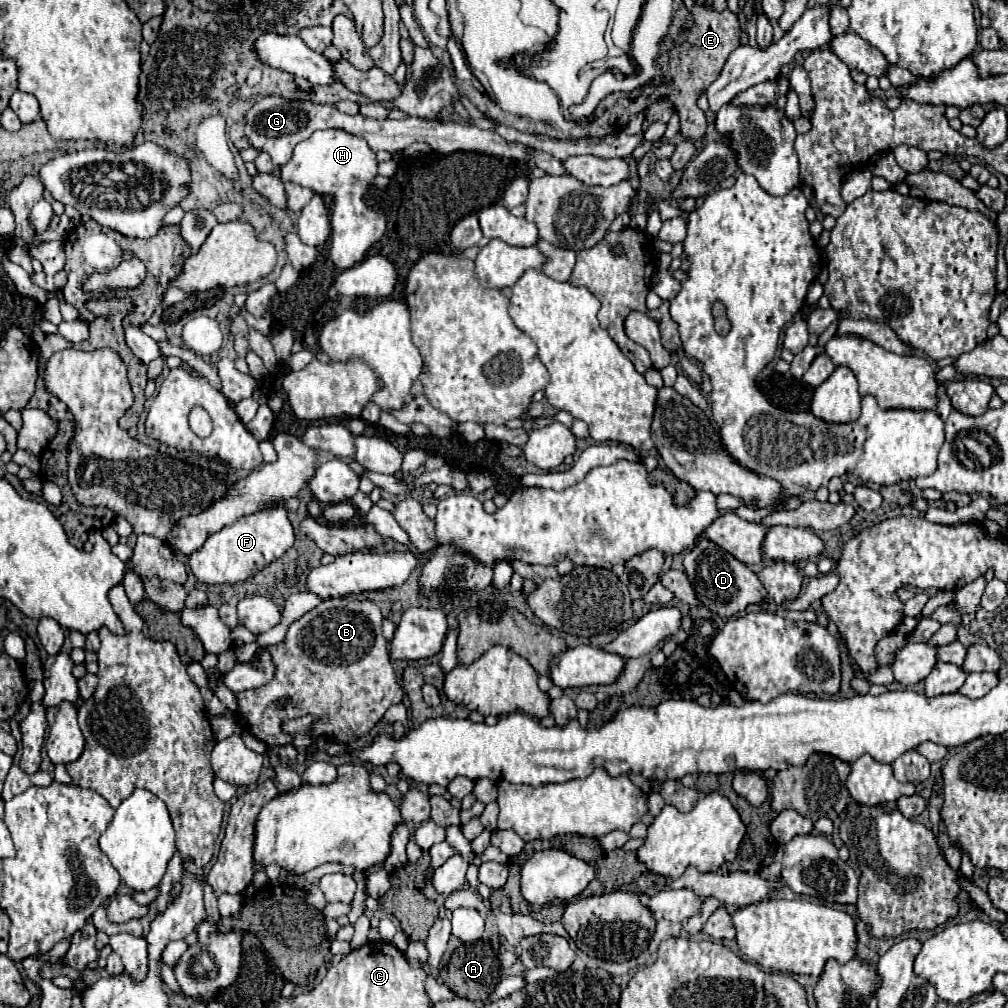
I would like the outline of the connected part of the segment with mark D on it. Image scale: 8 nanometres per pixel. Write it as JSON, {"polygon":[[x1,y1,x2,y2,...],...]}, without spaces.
{"polygon":[[704,536,698,538,696,546,686,554,684,568,686,568,686,574,688,574,688,578,690,578,692,586,694,586,696,596,700,598,700,602,706,608,710,608,712,612,716,612,718,616,740,614,748,606,768,600,768,592,764,590,758,574,752,572,740,560,736,560,730,552,716,546,712,540,708,540]]}

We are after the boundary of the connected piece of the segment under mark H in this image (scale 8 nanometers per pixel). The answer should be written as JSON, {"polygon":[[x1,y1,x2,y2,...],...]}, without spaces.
{"polygon":[[318,130,310,138,302,140,288,164,280,166,280,178,284,182,294,182,306,186,322,196,332,196,334,207,331,214,330,258,340,268,352,268,362,262,368,248,376,244,386,232,386,218,380,214,368,216,366,192,378,174,376,154,368,150,368,144,354,134,344,134,344,130]]}

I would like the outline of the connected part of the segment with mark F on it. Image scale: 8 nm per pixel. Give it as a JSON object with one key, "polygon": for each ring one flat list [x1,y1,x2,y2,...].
{"polygon":[[264,508,260,512,238,518,234,524,210,534,200,550,192,552,188,564,196,580,204,584,234,584,244,582,264,570,270,562,284,556,284,552,294,544,294,530,288,520,286,508]]}

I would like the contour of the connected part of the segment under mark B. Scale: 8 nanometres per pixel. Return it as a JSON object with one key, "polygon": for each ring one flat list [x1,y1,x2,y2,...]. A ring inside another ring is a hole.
{"polygon":[[328,598,314,610,294,620,288,626,284,642,268,646,268,652,272,654,272,662,276,666,274,678,260,688,236,694,240,704,240,726,244,726,246,732,252,732,268,746,284,746,292,742,292,734,284,732,282,724,306,714,314,714,316,718,316,722,310,726,312,736,328,736,332,740,352,744,370,728,374,728,392,704,402,702,404,692,390,666,388,642,382,638,382,614,374,602,356,598]]}

